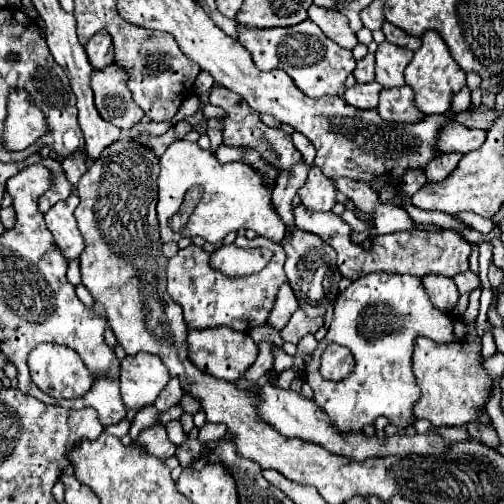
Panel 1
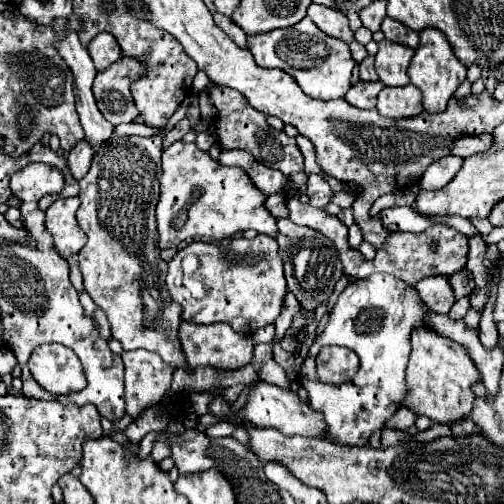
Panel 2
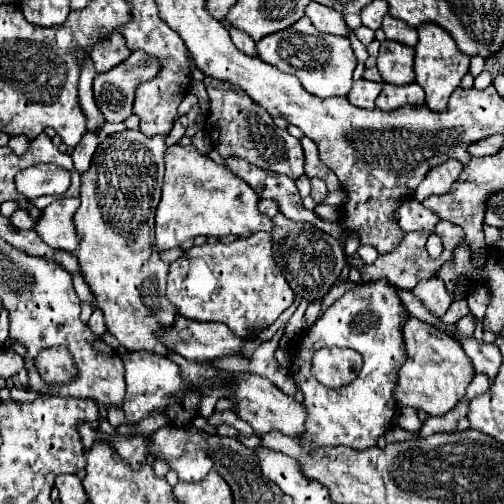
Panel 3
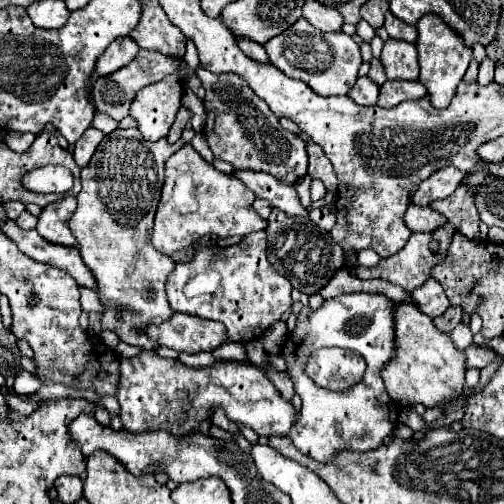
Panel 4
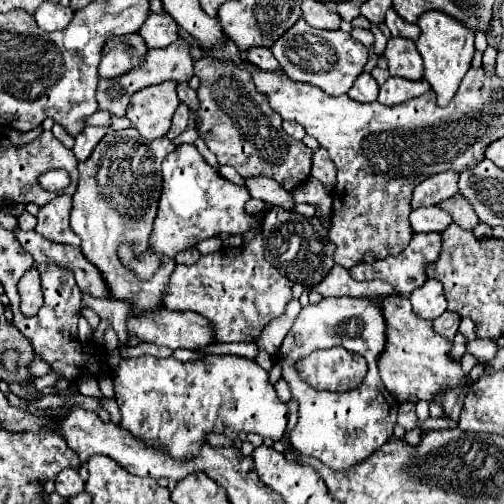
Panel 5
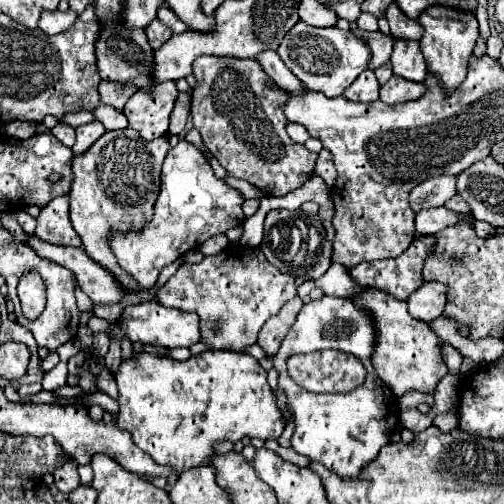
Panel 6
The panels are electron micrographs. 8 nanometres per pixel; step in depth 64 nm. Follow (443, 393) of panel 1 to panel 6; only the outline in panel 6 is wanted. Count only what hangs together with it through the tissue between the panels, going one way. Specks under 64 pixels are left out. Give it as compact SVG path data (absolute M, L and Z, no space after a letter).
M364 288L354 300L360 310L368 312L374 330L376 330L376 342L372 352L372 366L378 374L378 378L396 394L402 396L408 390L420 390L420 392L434 392L440 378L446 374L446 366L440 356L440 338L430 330L426 322L420 322L416 318L410 318L406 302L396 300L394 296L386 292L378 292L374 288Z

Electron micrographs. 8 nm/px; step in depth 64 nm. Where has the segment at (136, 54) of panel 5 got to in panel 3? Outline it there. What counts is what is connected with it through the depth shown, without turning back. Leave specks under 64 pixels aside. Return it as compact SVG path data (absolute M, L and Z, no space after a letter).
M104 42L102 50L92 52L92 62L96 66L96 72L102 74L122 64L130 54L132 50L126 46L126 42Z

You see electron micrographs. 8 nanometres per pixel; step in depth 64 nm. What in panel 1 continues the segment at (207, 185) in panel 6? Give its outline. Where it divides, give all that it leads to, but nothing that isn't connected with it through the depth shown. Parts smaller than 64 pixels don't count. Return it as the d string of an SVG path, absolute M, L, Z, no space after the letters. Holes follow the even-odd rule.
M176 140L160 156L156 210L158 210L162 242L164 244L178 242L184 236L188 238L202 236L206 242L216 242L216 240L224 240L230 232L238 232L242 228L244 230L252 228L258 236L280 242L286 234L286 226L282 220L278 220L276 212L272 212L270 196L272 196L272 190L260 184L260 176L256 176L256 170L252 170L252 166L242 162L220 164L212 152L202 150L196 142ZM196 184L202 186L202 198L194 208L192 216L188 218L188 224L180 232L172 232L168 228L168 220L178 212L188 188Z

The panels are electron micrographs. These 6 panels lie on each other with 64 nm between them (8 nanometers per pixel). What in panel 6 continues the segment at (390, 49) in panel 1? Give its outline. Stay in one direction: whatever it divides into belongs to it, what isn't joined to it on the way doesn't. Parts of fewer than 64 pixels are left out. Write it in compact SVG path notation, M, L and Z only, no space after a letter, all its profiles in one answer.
M396 40L390 62L392 62L394 74L412 82L424 82L428 74L428 66L420 52L420 44L412 40Z

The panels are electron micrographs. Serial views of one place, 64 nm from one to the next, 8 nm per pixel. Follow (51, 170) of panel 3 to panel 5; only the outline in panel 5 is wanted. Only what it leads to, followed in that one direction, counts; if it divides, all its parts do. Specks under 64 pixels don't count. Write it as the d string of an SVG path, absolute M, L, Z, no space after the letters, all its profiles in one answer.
M52 170L52 172L46 172L44 176L40 176L40 184L46 190L58 192L58 190L62 190L62 188L66 188L70 184L70 176L64 170Z

